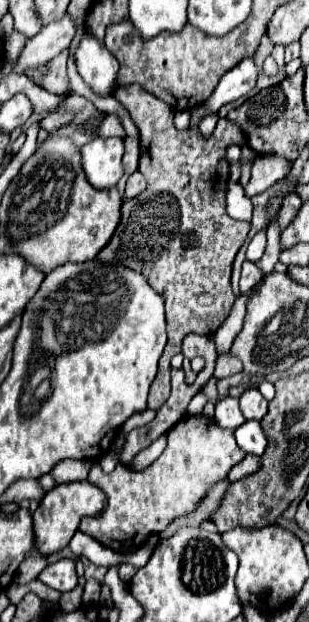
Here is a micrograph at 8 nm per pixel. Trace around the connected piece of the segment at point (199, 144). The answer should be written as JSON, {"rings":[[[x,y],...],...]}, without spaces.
{"rings":[[[126,85],[116,87],[112,93],[114,99],[118,99],[126,111],[130,113],[130,119],[140,131],[140,167],[138,171],[144,175],[148,189],[140,193],[134,199],[124,201],[122,205],[122,219],[118,229],[114,231],[112,241],[100,251],[98,261],[116,261],[122,263],[134,271],[140,271],[148,277],[150,285],[164,297],[166,301],[166,323],[168,323],[168,345],[164,349],[164,355],[160,357],[158,375],[150,387],[148,395],[148,407],[160,409],[164,401],[170,395],[170,361],[176,353],[180,353],[182,339],[190,333],[196,335],[214,335],[218,327],[226,321],[230,315],[230,309],[236,301],[232,287],[230,287],[230,273],[232,273],[232,261],[242,247],[250,223],[236,221],[226,213],[226,189],[228,189],[228,175],[230,165],[226,159],[226,149],[230,145],[244,145],[244,133],[236,123],[228,119],[218,119],[218,125],[214,133],[206,139],[200,135],[198,127],[190,127],[186,131],[178,131],[174,127],[174,111],[164,101],[156,99],[154,95],[146,93],[140,85]]]}

